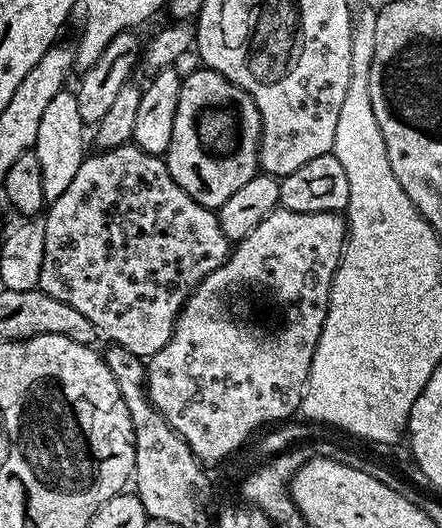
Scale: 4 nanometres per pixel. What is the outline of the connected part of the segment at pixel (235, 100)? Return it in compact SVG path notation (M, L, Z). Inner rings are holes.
M200 69L182 80L173 137L165 156L167 168L193 201L218 209L260 170L261 115L253 97L221 73Z

